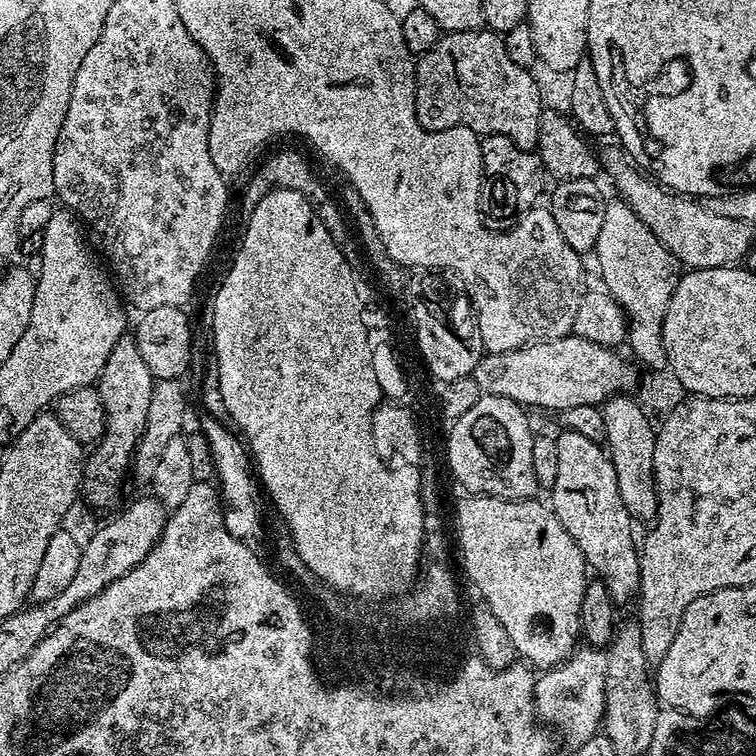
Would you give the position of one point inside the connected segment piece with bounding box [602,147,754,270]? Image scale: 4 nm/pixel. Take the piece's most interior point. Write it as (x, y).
(698, 238)

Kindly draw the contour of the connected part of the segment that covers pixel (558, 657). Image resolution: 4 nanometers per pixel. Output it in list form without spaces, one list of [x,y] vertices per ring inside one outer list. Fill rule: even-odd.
[[[479,494],[465,495],[465,500],[456,508],[456,532],[460,535],[460,552],[464,555],[464,572],[472,579],[474,587],[480,591],[479,599],[487,604],[488,609],[502,622],[506,634],[510,634],[510,642],[514,642],[517,657],[523,658],[533,669],[547,670],[564,663],[577,647],[580,635],[580,611],[582,610],[582,594],[590,582],[590,569],[584,562],[584,555],[579,546],[566,534],[562,522],[558,522],[555,512],[547,503],[539,504],[539,499],[500,500],[497,496]]]

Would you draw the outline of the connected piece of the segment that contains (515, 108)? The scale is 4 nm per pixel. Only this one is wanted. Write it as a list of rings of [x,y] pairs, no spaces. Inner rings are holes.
[[[491,30],[475,32],[446,32],[440,41],[415,61],[416,65],[416,117],[428,132],[441,132],[447,128],[469,128],[483,138],[508,136],[519,148],[536,148],[540,137],[540,88],[536,80],[508,53],[505,37]]]

